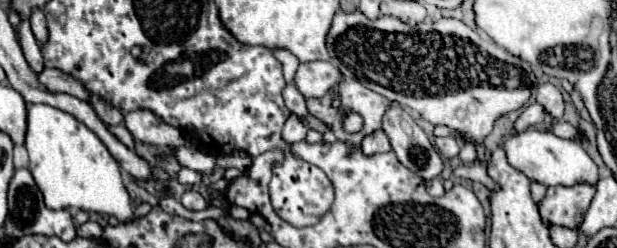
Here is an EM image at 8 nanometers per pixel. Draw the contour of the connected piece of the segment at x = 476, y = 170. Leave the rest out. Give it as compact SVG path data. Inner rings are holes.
M470 164L470 166L458 166L454 168L456 176L464 176L468 180L474 180L474 182L480 182L484 184L486 188L490 190L498 190L500 186L496 186L496 182L492 182L492 178L488 178L488 172L486 172L486 166L482 164Z

